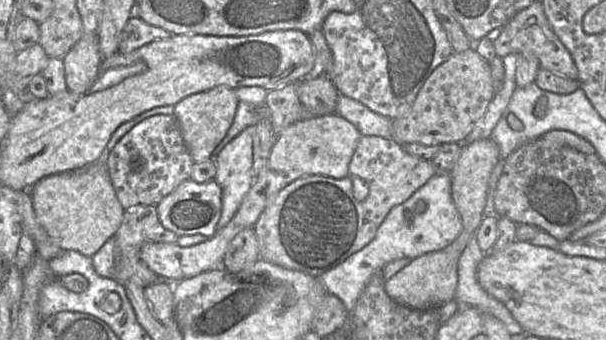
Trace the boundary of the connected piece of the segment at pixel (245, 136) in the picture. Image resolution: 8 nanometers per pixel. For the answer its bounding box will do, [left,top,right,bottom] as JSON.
[214,126,254,230]

